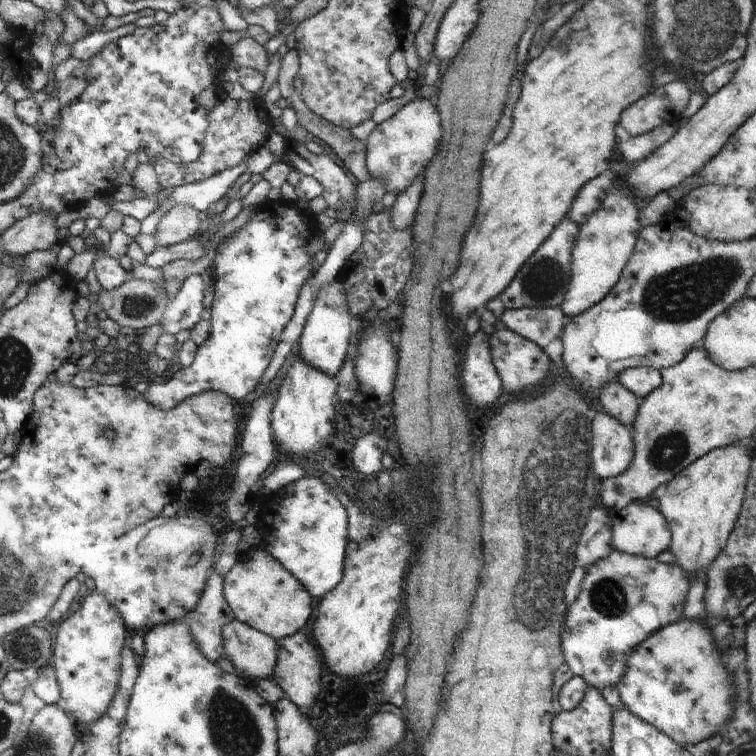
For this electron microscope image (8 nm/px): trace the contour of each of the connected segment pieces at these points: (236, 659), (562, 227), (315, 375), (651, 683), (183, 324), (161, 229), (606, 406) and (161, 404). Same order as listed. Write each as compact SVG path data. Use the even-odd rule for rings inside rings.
M235 618L222 627L222 640L224 643L223 654L232 662L232 666L236 668L238 675L251 682L260 678L270 678L276 662L278 662L276 639Z
M568 215L558 223L558 226L550 233L550 236L532 254L526 264L514 276L508 288L504 289L497 298L506 309L521 308L558 308L564 302L564 296L570 288L572 278L571 266L573 261L574 242L580 228L574 224Z
M294 360L286 372L286 377L280 382L278 396L274 400L271 410L271 427L274 444L278 455L286 454L308 454L320 450L334 430L334 417L336 410L336 388L338 379L308 366L304 360Z
M681 618L664 628L657 629L636 647L628 656L624 676L616 684L622 704L634 716L651 724L671 738L680 746L696 746L714 734L722 734L726 730L726 722L732 718L734 712L734 686L728 670L720 662L718 648L714 646L714 636L710 628L706 628L698 618L684 620Z
M191 275L182 282L180 286L180 291L172 298L168 299L168 304L166 304L166 310L160 318L160 328L162 330L161 334L170 334L174 336L176 332L182 332L182 330L191 330L200 322L203 309L203 299L204 298L204 283L200 275Z
M178 204L172 207L157 224L154 238L155 246L174 246L194 238L198 232L200 218L198 210L190 204Z
M618 375L612 382L606 382L599 392L602 411L614 416L620 424L631 428L638 414L640 398L620 384Z
M275 195L266 206L258 209L250 221L222 240L218 252L213 254L216 271L210 335L198 346L194 362L188 368L178 370L165 383L149 381L148 388L142 394L148 404L167 411L190 396L210 392L210 390L226 394L228 398L232 398L233 402L253 393L270 364L282 331L294 314L300 288L318 269L316 258L310 256L306 250L310 236L317 230L313 215L312 212L307 213L302 208L298 208L294 202L286 202Z

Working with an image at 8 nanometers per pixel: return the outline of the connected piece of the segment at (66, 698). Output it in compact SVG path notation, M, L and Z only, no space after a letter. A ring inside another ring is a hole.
M94 593L86 596L79 610L54 627L54 656L50 663L56 670L56 682L62 695L62 706L80 725L98 722L114 694L120 680L122 653L131 633L124 626L118 610L102 596Z

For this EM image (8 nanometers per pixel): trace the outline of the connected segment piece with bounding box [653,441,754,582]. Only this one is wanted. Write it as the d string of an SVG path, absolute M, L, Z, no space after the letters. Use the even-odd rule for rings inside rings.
M738 441L728 444L728 446L722 446L722 448L710 450L696 462L686 466L668 484L659 487L654 494L653 502L656 508L662 512L662 516L666 518L670 534L672 534L672 542L670 542L668 551L674 554L675 564L688 574L690 582L693 581L693 577L698 572L707 570L708 566L716 560L716 556L722 552L728 538L730 538L730 533L734 528L734 523L738 518L744 500L753 452L749 441Z

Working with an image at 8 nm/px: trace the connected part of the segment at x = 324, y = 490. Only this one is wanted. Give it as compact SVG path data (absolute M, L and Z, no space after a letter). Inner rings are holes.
M307 474L273 495L267 495L257 520L254 525L262 534L264 550L301 582L314 598L322 598L338 586L344 574L348 519L346 508L334 496L325 478Z

